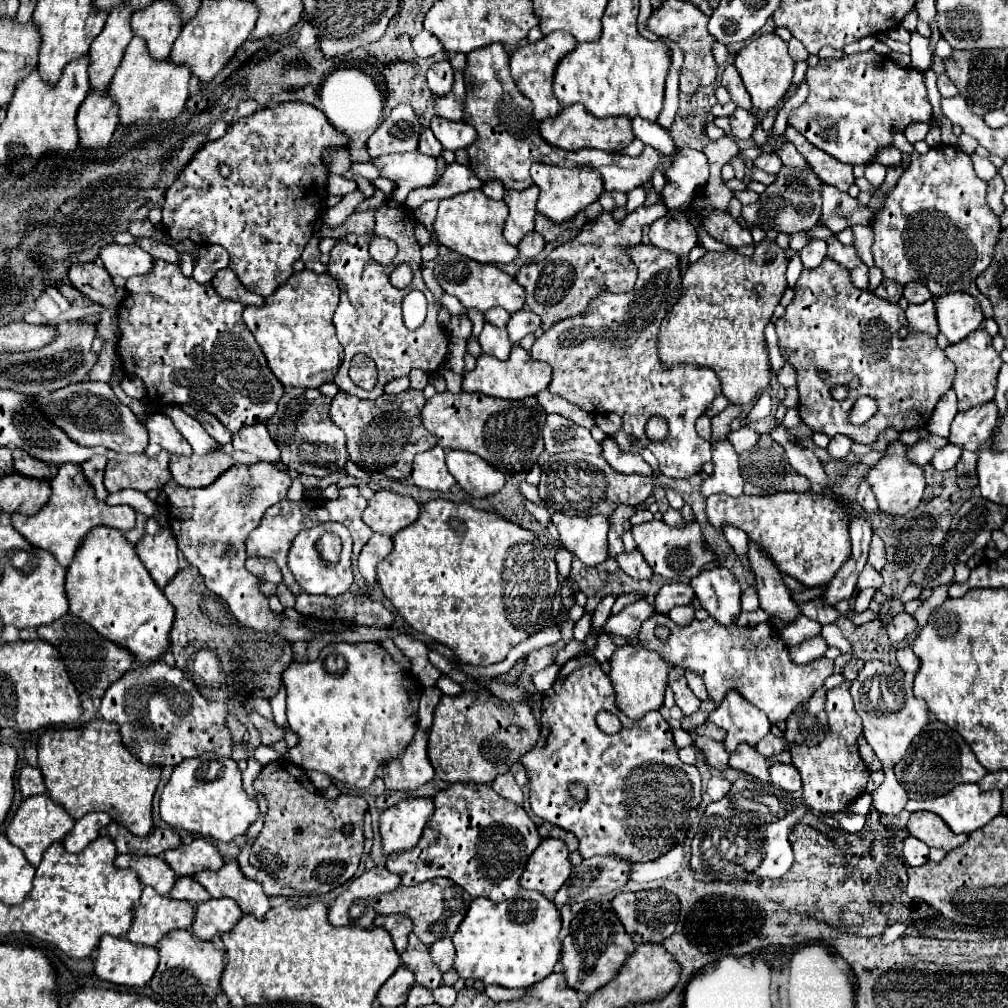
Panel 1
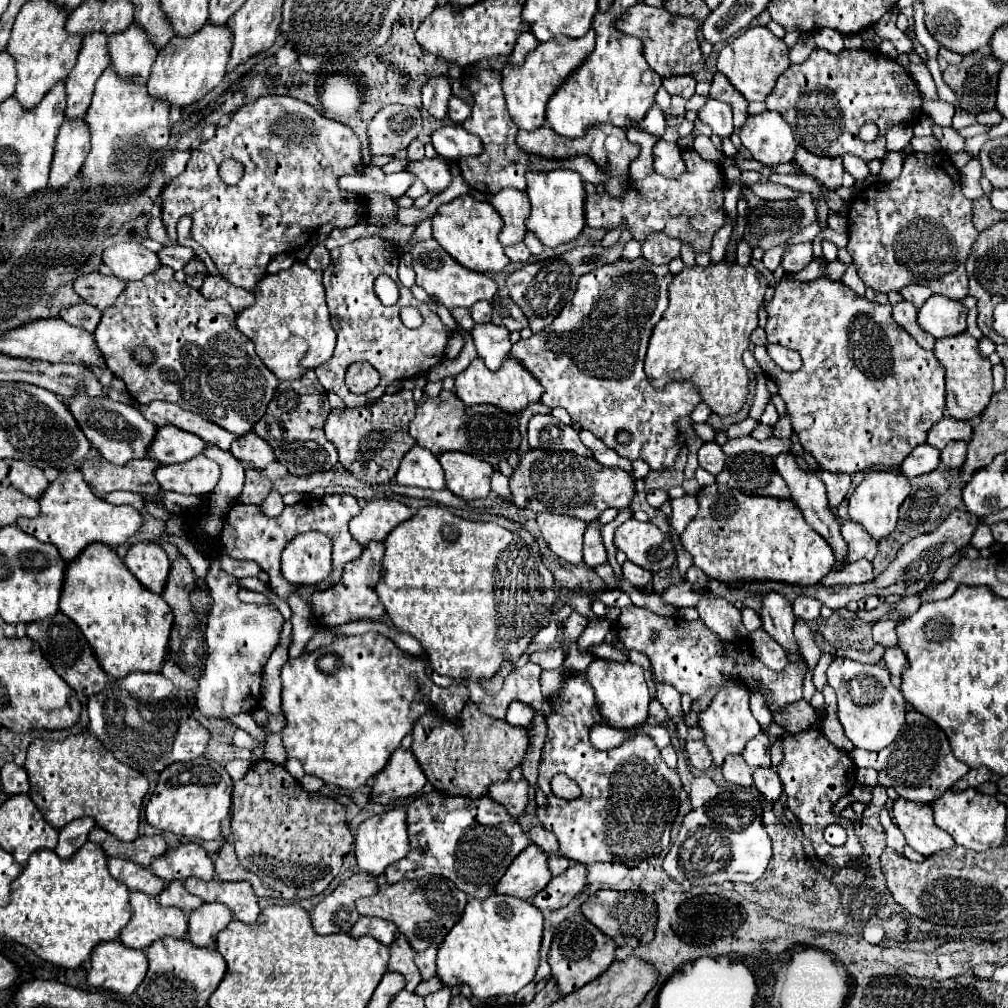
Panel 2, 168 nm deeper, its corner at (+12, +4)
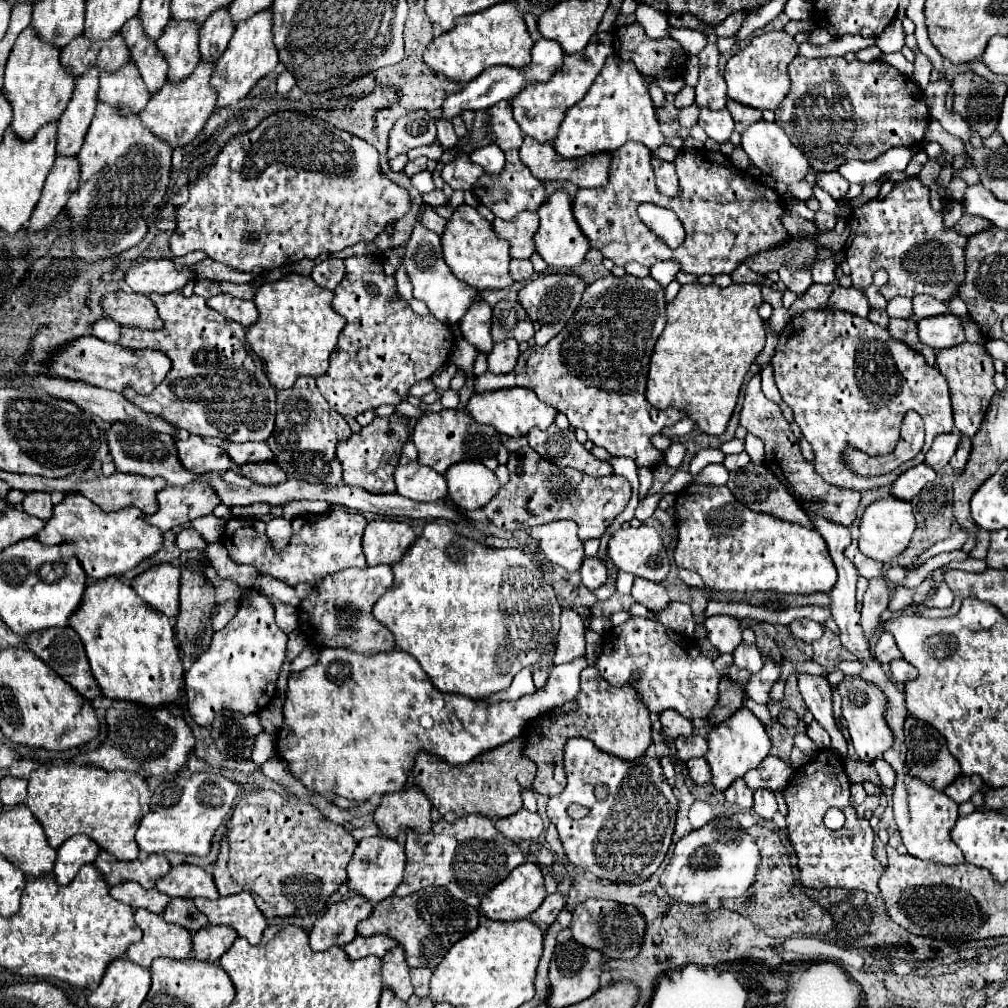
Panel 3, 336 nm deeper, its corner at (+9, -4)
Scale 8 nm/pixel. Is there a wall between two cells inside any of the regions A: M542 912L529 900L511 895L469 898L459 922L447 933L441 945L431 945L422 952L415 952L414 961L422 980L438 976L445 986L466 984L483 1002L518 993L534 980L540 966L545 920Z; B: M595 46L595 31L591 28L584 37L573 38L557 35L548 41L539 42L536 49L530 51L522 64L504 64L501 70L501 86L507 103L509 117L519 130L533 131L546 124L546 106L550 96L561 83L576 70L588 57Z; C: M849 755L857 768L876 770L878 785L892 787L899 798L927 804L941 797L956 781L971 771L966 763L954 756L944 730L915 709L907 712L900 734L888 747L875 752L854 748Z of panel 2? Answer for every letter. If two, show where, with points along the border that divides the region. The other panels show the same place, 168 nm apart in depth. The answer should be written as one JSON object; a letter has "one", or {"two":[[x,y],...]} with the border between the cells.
{"A":{"two":[[438,946],[435,960],[435,972],[437,975]]},"B":"one","C":"one"}

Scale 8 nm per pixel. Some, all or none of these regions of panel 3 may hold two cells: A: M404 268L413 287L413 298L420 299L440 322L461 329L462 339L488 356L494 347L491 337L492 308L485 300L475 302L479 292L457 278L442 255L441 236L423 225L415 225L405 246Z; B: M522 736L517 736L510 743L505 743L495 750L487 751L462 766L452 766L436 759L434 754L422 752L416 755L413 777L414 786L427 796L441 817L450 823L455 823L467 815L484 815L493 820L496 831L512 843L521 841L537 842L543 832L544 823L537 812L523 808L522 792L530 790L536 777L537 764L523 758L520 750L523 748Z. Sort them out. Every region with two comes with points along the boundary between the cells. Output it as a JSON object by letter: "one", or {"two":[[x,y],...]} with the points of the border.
{"A":{"two":[[474,301],[462,314],[456,325]]},"B":{"two":[[522,809],[509,817],[493,820]]}}

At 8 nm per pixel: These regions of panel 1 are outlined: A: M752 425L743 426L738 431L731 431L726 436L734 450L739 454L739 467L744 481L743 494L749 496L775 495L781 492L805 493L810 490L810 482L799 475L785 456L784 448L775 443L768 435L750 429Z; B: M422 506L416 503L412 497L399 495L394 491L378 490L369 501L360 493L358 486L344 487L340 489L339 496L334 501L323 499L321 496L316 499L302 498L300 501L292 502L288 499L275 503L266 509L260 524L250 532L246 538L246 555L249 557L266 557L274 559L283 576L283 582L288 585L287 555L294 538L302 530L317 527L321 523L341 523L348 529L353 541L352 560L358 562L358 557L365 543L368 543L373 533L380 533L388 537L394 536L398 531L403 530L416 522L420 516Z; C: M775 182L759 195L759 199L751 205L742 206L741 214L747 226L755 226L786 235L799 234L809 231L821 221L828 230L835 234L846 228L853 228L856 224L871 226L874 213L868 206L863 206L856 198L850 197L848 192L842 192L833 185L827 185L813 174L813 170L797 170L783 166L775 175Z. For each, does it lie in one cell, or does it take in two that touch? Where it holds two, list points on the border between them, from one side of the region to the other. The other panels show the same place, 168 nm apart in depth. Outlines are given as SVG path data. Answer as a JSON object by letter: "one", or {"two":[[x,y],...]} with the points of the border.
{"A":{"two":[[761,435],[755,444],[738,453]]},"B":{"two":[[369,501],[360,517],[373,532]]},"C":{"two":[[822,183],[819,192],[822,201],[820,216],[822,220]]}}

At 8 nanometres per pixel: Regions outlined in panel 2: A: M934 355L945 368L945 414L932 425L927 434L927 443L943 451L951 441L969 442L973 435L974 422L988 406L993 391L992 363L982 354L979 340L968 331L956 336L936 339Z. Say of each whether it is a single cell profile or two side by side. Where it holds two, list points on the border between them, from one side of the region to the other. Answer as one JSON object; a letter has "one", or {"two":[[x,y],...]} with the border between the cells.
{"A":{"two":[[944,414],[955,419],[969,420],[973,423]]}}

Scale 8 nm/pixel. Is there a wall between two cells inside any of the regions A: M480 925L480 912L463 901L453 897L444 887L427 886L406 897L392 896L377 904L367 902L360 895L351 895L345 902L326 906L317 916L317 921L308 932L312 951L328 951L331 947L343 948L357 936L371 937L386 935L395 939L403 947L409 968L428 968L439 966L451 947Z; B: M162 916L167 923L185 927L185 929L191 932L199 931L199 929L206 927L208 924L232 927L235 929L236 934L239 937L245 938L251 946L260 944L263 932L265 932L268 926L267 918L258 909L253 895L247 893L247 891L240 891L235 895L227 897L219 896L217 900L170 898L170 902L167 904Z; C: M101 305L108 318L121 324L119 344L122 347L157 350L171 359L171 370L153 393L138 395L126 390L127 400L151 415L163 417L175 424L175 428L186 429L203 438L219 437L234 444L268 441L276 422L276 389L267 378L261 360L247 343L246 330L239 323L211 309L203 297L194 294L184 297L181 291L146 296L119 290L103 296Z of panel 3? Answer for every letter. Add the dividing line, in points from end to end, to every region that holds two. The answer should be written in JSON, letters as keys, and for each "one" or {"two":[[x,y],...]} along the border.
{"A":{"two":[[373,905],[372,911],[356,926],[356,933],[358,935]]},"B":{"two":[[194,900],[193,904],[206,917],[208,923]]},"C":{"two":[[149,296],[156,308],[158,317],[163,323],[163,328],[148,330],[121,326]]}}

